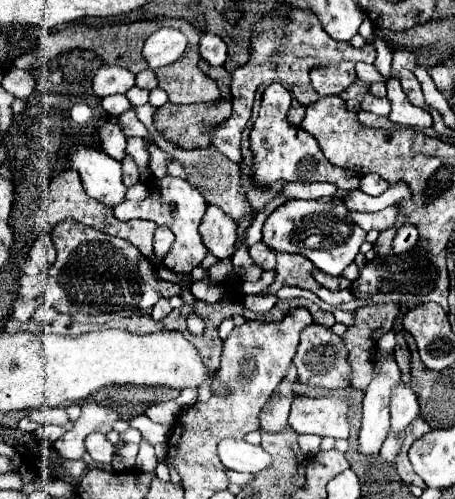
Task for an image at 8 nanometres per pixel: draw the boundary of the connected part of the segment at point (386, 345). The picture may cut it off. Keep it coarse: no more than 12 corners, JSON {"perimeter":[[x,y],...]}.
{"perimeter":[[394,331],[378,339],[376,349],[382,353],[394,351]]}

